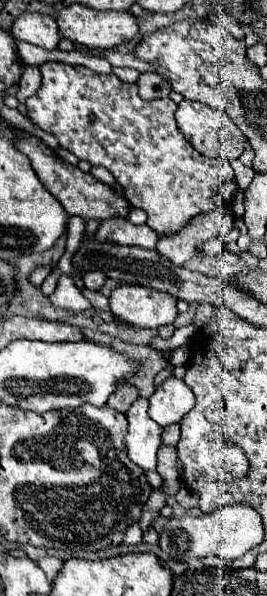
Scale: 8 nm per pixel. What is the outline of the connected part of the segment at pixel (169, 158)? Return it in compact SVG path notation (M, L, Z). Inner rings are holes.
M61 62L43 64L41 76L41 88L25 102L31 122L41 130L53 134L59 144L65 150L73 152L79 160L107 168L125 188L129 204L147 212L147 224L153 230L163 234L179 232L195 216L213 212L221 204L221 196L225 196L225 204L233 202L233 196L239 188L235 184L235 174L229 166L229 160L207 158L195 152L195 148L179 132L179 126L175 122L177 104L171 98L147 102L139 98L137 84L127 84L115 74L95 74L89 68L69 66ZM89 114L95 114L95 120L89 120Z

